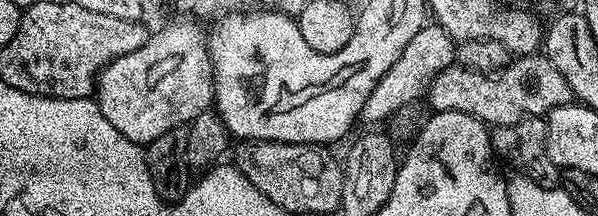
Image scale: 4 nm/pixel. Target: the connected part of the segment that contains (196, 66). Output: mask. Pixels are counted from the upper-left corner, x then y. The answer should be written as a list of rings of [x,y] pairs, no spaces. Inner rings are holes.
[[[179,19],[176,25],[167,25],[150,34],[147,42],[137,51],[129,51],[129,55],[121,55],[113,59],[99,73],[97,78],[97,100],[101,113],[125,139],[134,145],[146,147],[157,135],[165,135],[165,131],[178,129],[194,121],[195,117],[210,110],[215,96],[215,78],[211,76],[211,56],[207,50],[207,39],[204,30],[190,25],[190,20]]]

